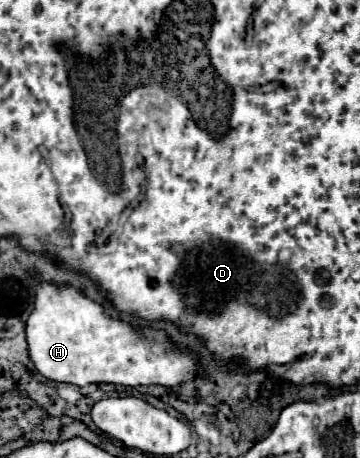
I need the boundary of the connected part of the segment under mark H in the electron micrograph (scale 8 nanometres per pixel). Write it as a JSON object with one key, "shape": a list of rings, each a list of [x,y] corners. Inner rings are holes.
{"shape":[[[38,283],[36,289],[38,289],[36,307],[34,307],[34,313],[26,321],[26,341],[28,341],[30,361],[34,363],[40,375],[52,381],[64,381],[64,383],[74,383],[74,385],[116,383],[116,385],[130,385],[130,387],[152,385],[152,383],[172,387],[196,375],[198,371],[196,361],[180,347],[174,347],[164,333],[152,331],[152,329],[134,331],[128,323],[120,319],[110,319],[108,315],[104,315],[104,309],[98,303],[92,303],[74,287]]]}

